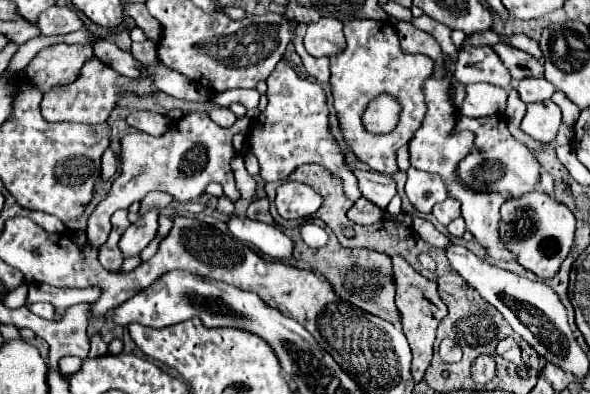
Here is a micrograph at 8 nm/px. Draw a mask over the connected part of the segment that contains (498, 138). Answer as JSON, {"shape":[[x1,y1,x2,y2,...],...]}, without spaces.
{"shape":[[460,114,454,126,454,132,458,130,472,130,476,134,476,146,456,168,456,176,466,188,474,192,500,192,506,198,520,198,536,190,540,182,542,164,536,160,530,148,526,148,522,142,518,142,510,134,504,116,468,118]]}

